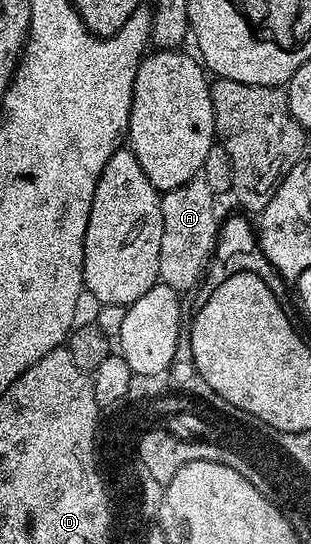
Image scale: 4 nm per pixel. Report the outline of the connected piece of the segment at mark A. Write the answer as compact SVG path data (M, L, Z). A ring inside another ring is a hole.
M200 177L162 194L163 245L159 245L159 279L179 293L192 292L200 284L213 258L219 230L216 202L213 190Z

